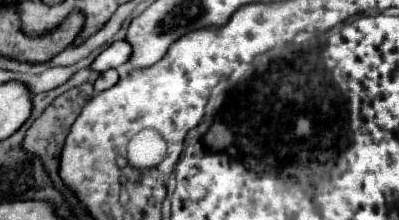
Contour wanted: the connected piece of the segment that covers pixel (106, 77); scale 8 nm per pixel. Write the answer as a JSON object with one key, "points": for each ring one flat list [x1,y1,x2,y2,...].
{"points":[[112,68,112,70,106,70,106,72,100,72,98,74,98,78,96,78,96,82,94,82,94,88,98,90,98,92,102,92,102,90,106,90,106,88,112,88,116,82,118,82,118,72]]}

